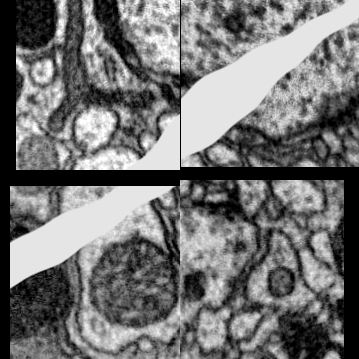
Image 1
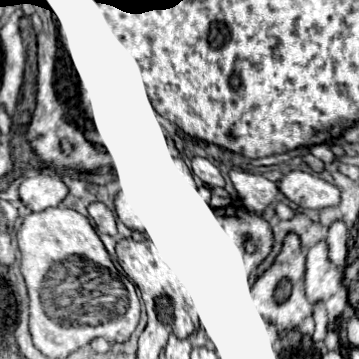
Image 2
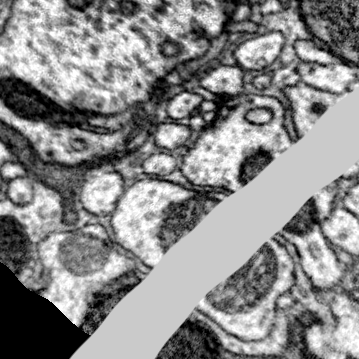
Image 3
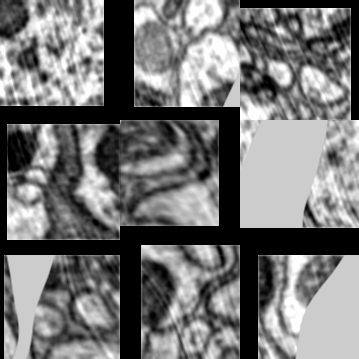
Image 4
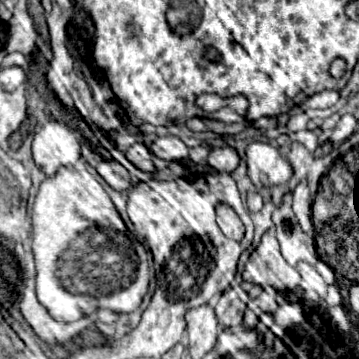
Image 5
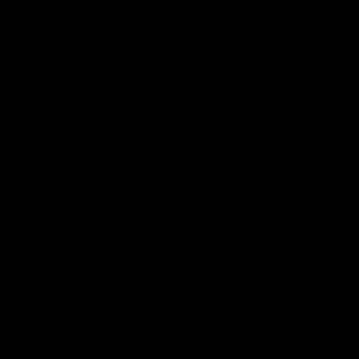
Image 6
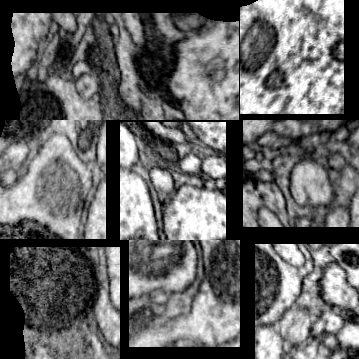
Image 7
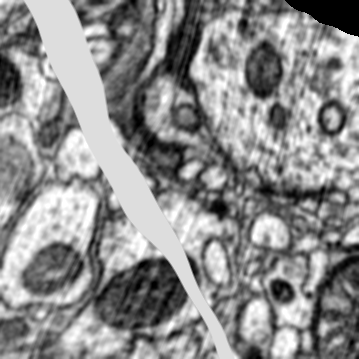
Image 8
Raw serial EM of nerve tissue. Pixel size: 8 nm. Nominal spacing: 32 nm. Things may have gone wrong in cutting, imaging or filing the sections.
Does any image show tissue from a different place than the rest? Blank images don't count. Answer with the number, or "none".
none

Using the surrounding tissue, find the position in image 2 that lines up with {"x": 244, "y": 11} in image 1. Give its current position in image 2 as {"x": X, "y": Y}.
{"x": 245, "y": 65}

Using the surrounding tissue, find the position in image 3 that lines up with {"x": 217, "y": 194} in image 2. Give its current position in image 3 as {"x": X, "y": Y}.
{"x": 206, "y": 110}

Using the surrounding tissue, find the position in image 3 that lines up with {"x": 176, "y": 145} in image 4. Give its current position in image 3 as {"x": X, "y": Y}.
{"x": 270, "y": 249}

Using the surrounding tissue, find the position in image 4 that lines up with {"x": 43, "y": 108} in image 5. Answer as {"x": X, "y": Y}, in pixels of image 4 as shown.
{"x": 74, "y": 223}

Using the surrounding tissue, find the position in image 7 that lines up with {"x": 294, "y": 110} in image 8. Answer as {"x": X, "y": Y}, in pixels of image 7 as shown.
{"x": 297, "y": 62}

